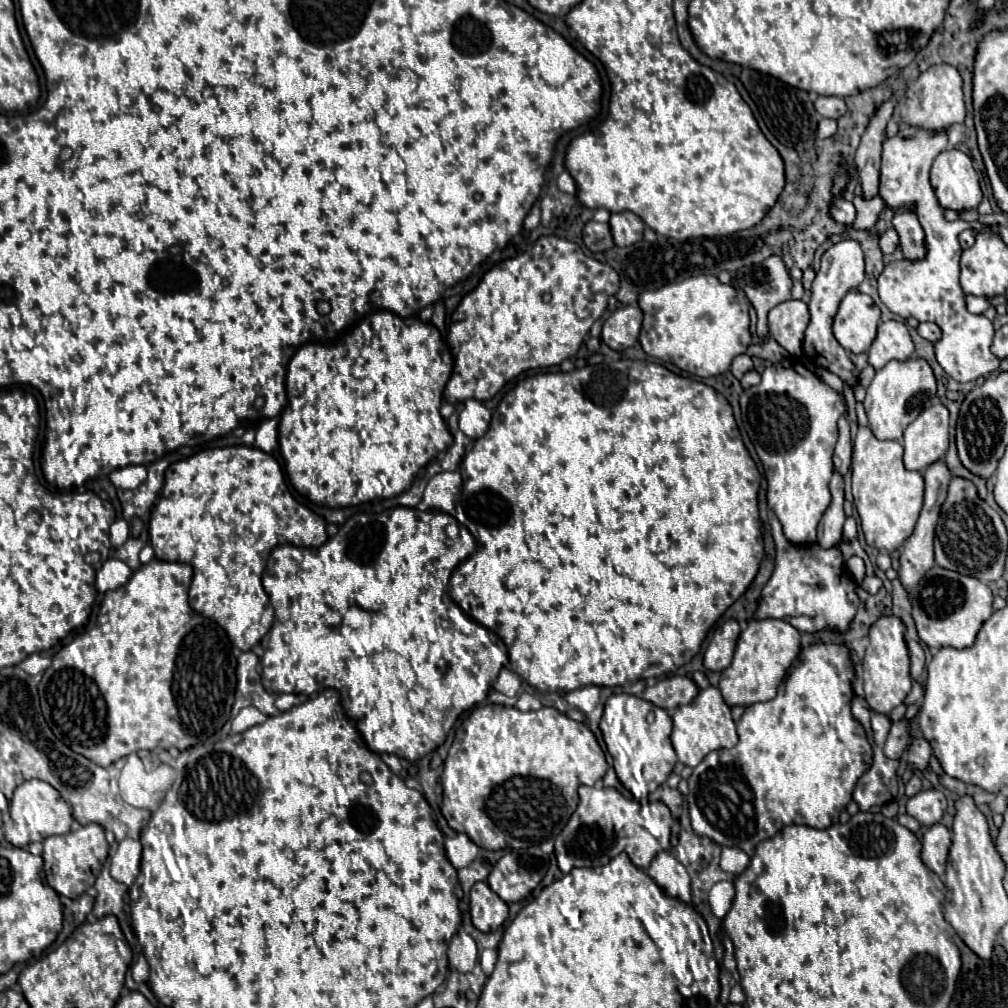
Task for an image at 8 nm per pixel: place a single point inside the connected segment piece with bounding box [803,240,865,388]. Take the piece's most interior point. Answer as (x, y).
(841, 269)

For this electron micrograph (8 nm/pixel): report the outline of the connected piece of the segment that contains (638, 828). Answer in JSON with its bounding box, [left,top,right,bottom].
[555,782,674,872]

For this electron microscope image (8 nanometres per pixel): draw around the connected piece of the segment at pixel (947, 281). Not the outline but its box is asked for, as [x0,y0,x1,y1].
[877,126,999,382]

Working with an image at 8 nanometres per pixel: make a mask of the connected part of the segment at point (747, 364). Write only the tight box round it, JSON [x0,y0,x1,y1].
[731,354,753,380]

